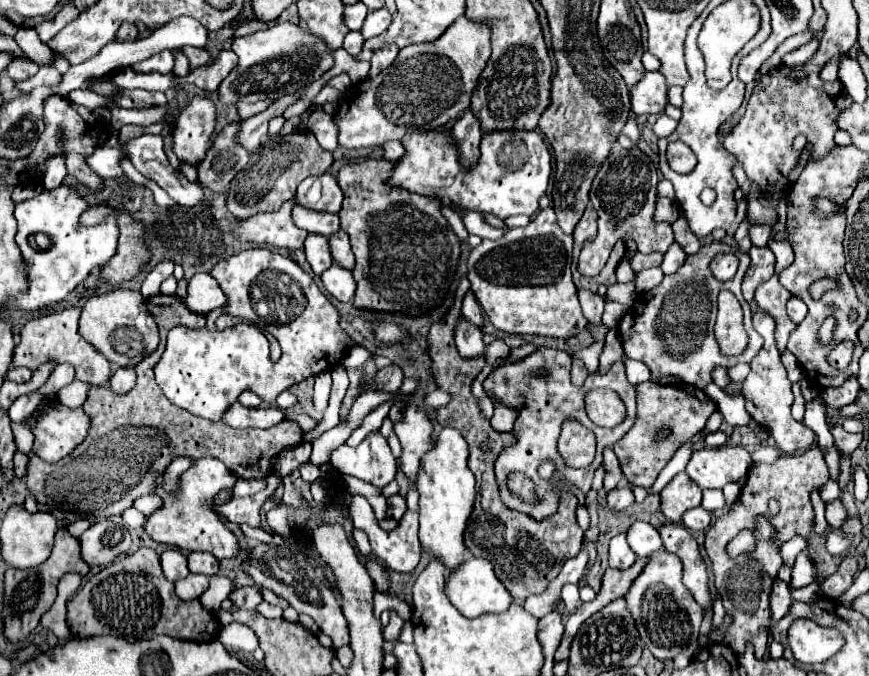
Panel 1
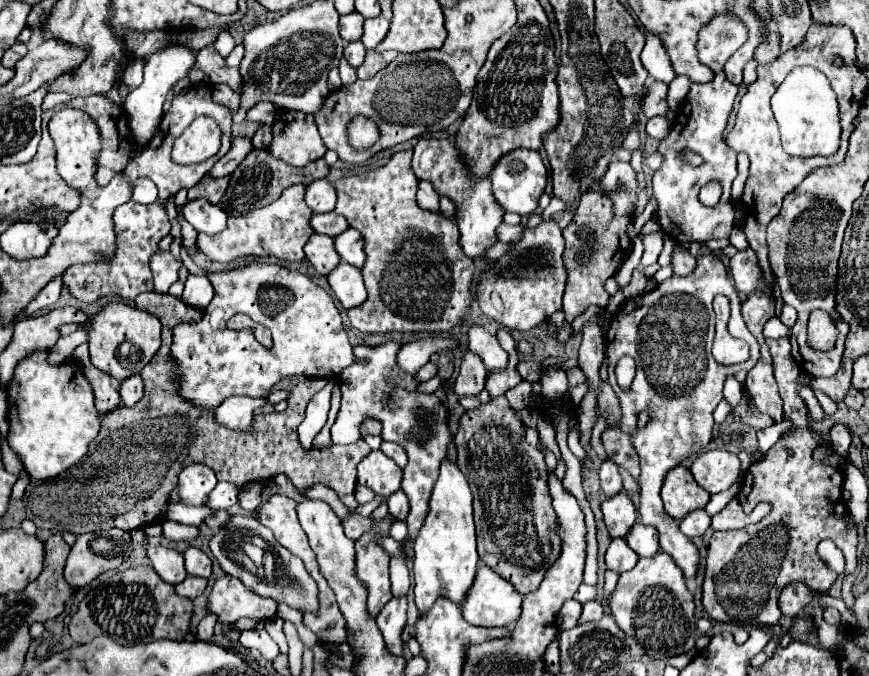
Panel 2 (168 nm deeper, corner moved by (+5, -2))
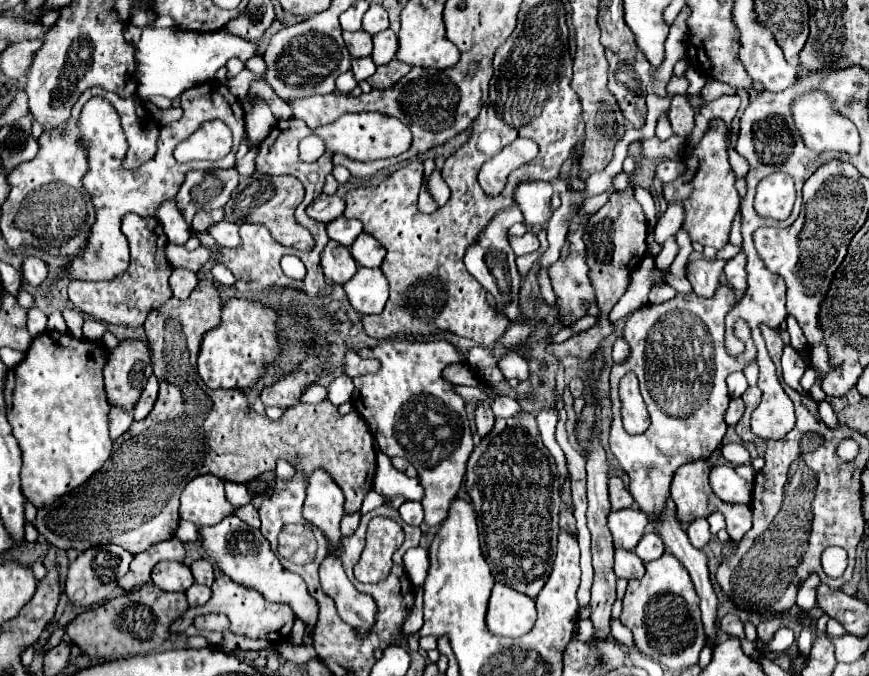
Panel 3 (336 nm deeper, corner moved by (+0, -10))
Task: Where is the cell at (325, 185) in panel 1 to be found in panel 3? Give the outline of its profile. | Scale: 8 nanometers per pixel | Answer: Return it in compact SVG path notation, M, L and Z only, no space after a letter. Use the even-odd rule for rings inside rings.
M321 194L321 196L317 196L317 198L307 206L307 214L309 214L313 220L323 222L323 224L327 224L327 222L339 218L339 216L343 214L343 210L345 210L345 202L343 202L343 198L339 198L339 196L335 196L335 194L333 194L333 196Z

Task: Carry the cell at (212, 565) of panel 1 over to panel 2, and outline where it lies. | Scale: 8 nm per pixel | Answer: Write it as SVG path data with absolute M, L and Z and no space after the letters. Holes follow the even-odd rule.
M188 548L184 552L184 560L186 560L186 572L192 576L202 576L208 578L212 574L212 560L200 550L200 548Z

